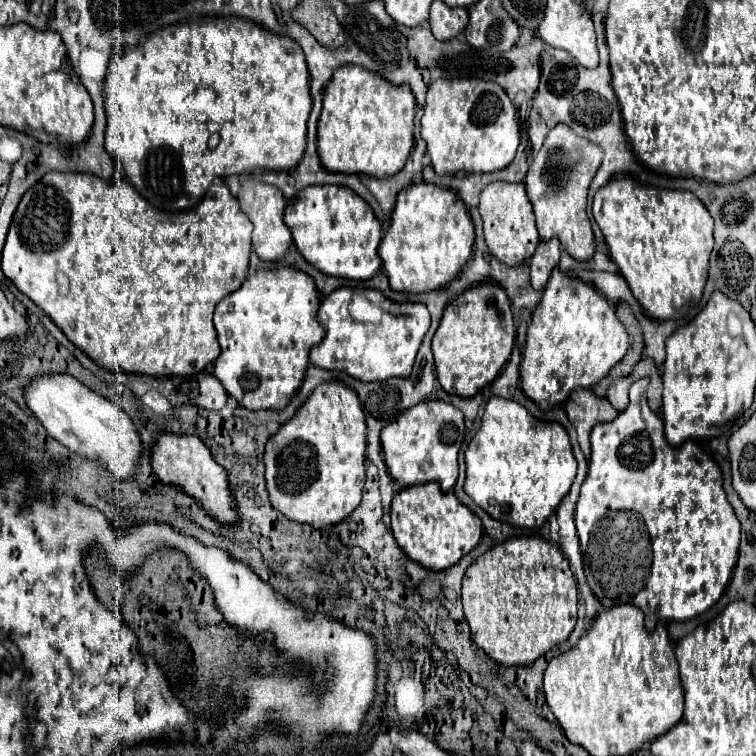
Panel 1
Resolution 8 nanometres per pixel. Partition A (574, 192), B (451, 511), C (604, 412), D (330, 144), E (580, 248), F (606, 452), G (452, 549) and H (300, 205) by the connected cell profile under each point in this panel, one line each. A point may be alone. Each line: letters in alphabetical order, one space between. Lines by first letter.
A E
B G
C
D
F
H

